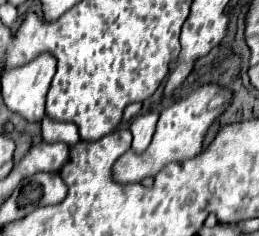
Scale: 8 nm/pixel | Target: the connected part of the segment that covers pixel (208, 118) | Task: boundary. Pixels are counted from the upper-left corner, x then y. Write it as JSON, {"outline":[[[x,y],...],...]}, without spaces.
{"outline":[[[206,84],[206,86],[200,86],[198,90],[194,90],[192,94],[188,94],[184,100],[178,100],[174,102],[172,106],[164,108],[160,112],[160,120],[156,124],[156,132],[152,136],[152,142],[150,146],[142,152],[142,154],[136,154],[134,150],[128,150],[126,154],[122,154],[116,164],[114,164],[114,180],[116,182],[140,182],[142,178],[146,176],[156,176],[158,170],[162,170],[168,162],[178,162],[178,160],[188,160],[188,158],[194,158],[196,154],[202,152],[202,142],[204,142],[204,136],[208,132],[208,128],[216,122],[216,118],[222,114],[224,110],[231,104],[232,92],[228,88],[218,86],[218,84]]]}

